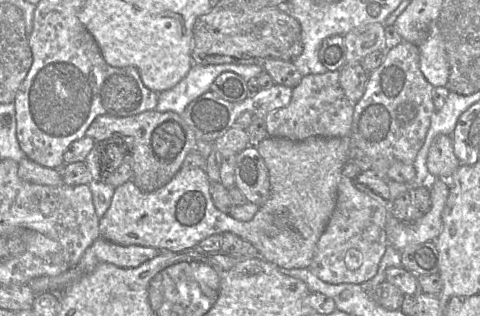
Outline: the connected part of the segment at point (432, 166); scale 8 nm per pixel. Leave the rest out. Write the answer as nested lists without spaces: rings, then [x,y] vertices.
[[[437,135],[427,155],[427,169],[433,178],[450,178],[460,166],[454,148],[452,136]]]

